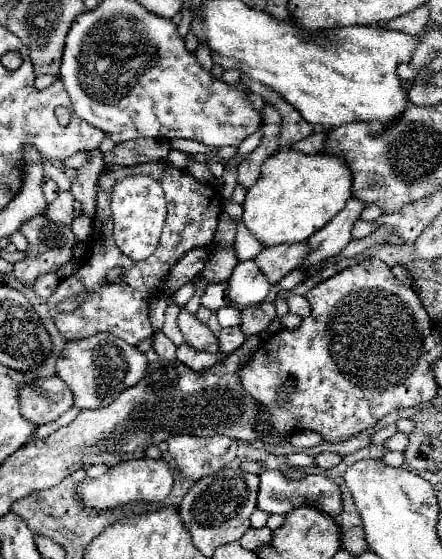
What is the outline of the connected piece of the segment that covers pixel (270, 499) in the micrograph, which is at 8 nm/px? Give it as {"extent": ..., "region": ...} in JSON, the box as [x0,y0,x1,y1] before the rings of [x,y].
{"extent":[256,471,342,515],"region":[[[264,471],[260,477],[260,489],[258,489],[258,503],[256,507],[266,513],[288,513],[292,507],[298,505],[314,505],[330,515],[338,515],[342,509],[340,501],[340,489],[336,483],[332,483],[324,475],[306,475],[304,479],[288,479],[282,471]]]}

